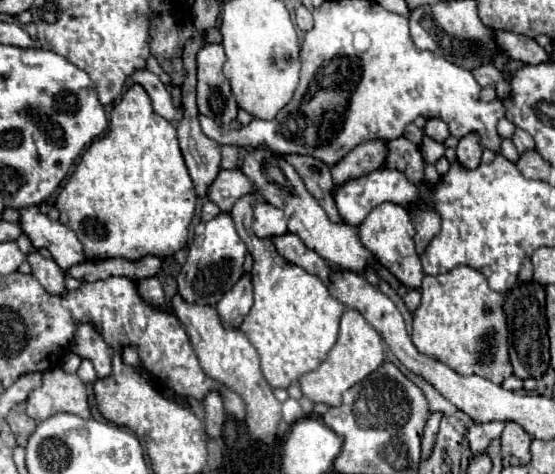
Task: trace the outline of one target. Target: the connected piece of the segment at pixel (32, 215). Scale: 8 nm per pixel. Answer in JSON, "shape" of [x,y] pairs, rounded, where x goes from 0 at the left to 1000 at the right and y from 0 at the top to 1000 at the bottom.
{"shape":[[[68,435],[36,443],[36,477],[65,523],[90,527],[97,553],[112,570],[123,570],[137,557],[180,549],[173,540],[155,540],[137,494],[123,477],[115,477],[108,468],[94,468],[83,451],[72,451]]]}

